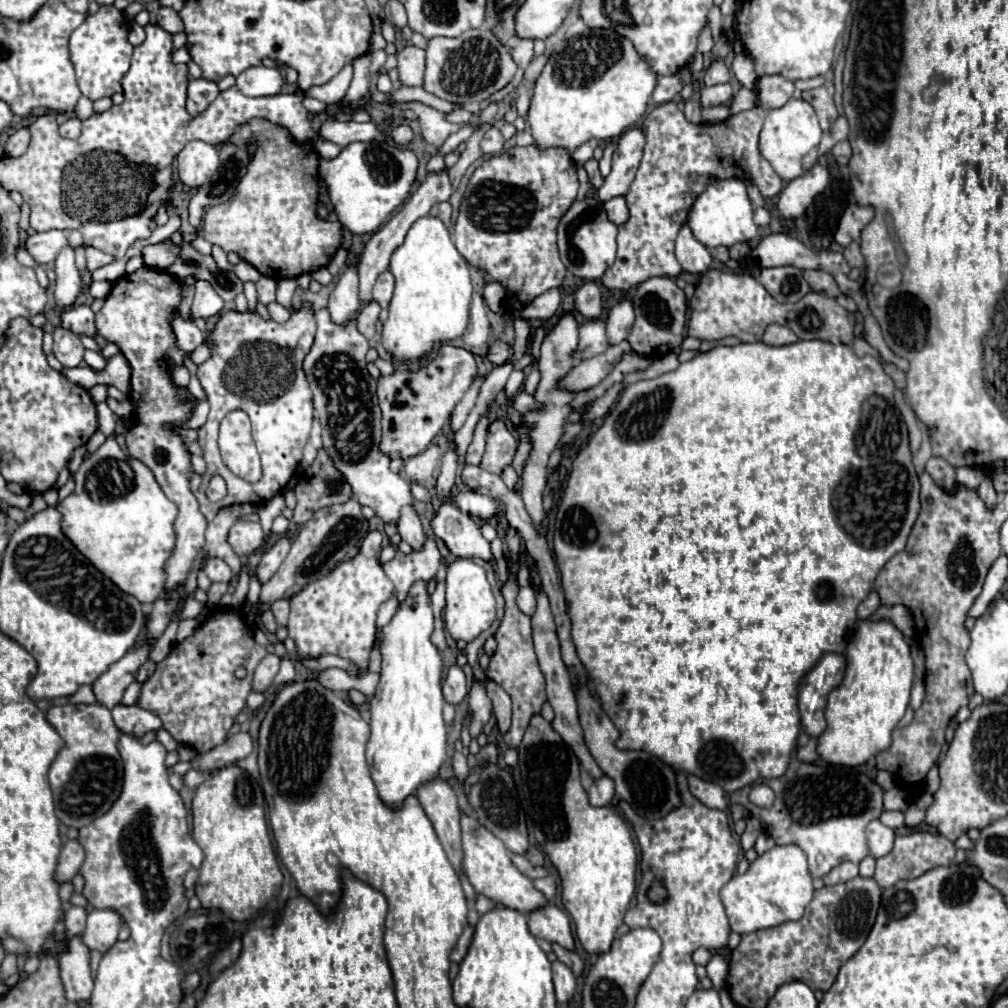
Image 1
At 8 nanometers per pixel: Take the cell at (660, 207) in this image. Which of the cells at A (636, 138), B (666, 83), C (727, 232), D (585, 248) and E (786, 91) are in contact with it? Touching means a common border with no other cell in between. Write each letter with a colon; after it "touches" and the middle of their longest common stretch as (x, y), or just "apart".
A: touches (640, 159)
B: touches (665, 102)
C: touches (705, 190)
D: touches (615, 254)
E: touches (762, 107)

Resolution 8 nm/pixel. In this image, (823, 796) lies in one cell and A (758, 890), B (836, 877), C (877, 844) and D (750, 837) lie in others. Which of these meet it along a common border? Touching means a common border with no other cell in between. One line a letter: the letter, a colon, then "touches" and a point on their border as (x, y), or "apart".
A: touches (805, 855)
B: touches (837, 865)
C: touches (865, 834)
D: touches (758, 820)

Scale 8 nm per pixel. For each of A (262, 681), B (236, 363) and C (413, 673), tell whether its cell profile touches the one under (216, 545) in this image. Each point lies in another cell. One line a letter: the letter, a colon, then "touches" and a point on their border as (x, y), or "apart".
A: apart
B: touches (231, 505)
C: apart

